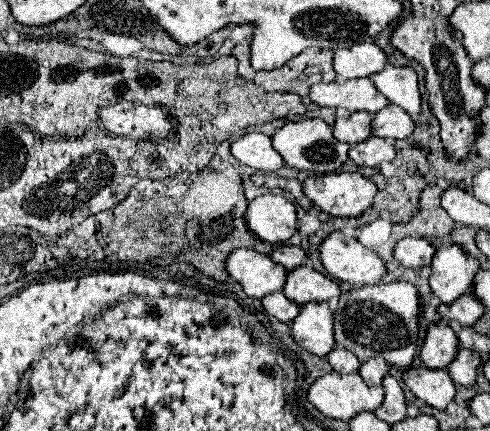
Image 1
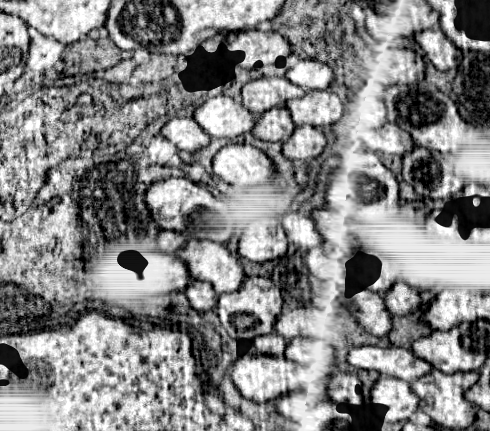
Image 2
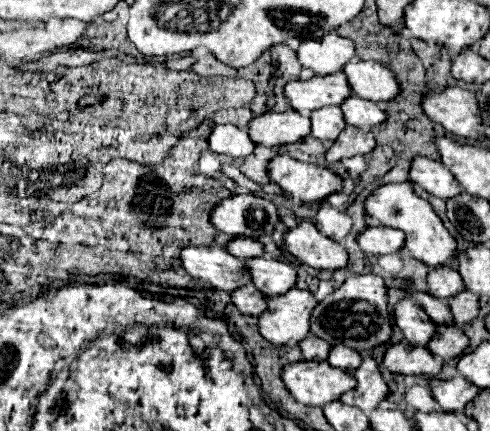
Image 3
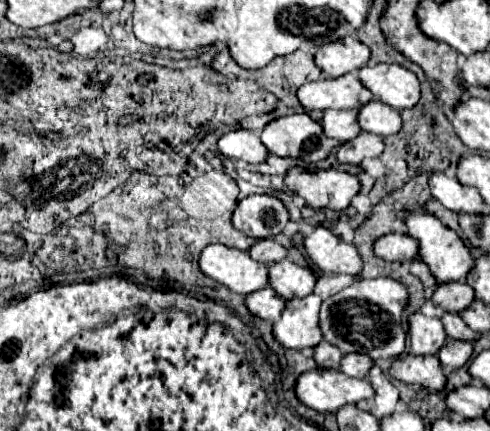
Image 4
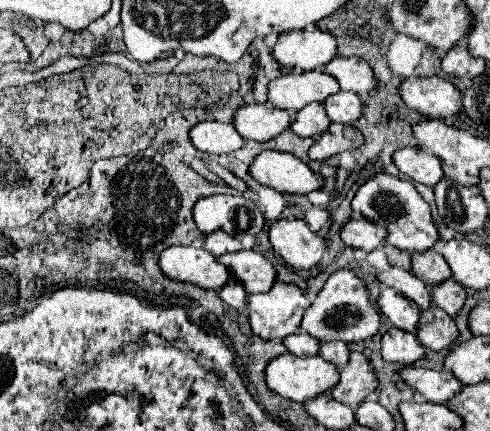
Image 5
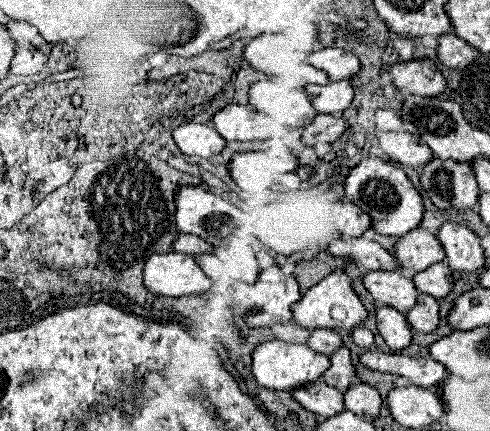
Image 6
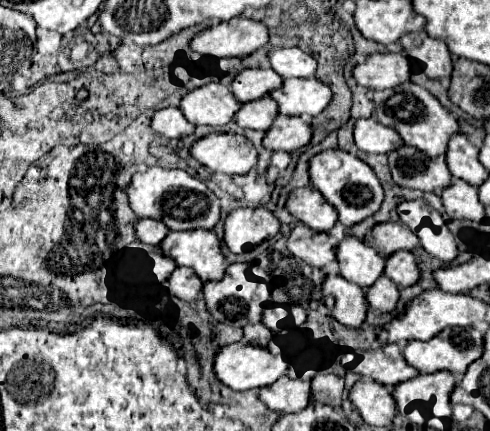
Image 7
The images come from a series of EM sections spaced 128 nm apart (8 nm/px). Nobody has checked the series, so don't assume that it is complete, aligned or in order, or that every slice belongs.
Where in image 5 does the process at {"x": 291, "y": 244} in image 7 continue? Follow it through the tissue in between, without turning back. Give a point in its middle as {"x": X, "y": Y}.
{"x": 404, "y": 282}

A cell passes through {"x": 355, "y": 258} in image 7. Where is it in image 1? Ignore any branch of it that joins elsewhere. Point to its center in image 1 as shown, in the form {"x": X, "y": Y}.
{"x": 440, "y": 348}

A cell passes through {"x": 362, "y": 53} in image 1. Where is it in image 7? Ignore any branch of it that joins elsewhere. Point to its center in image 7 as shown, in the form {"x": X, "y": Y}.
{"x": 238, "y": 37}

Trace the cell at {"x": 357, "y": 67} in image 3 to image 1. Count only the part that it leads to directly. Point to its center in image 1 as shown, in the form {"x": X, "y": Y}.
{"x": 399, "y": 84}

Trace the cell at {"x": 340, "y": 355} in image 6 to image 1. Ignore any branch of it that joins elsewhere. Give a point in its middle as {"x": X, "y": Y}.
{"x": 394, "y": 410}

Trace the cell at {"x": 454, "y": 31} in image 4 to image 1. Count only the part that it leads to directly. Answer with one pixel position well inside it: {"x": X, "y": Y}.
{"x": 483, "y": 26}

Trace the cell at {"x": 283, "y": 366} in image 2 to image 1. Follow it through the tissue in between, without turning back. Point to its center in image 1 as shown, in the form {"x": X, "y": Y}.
{"x": 341, "y": 397}

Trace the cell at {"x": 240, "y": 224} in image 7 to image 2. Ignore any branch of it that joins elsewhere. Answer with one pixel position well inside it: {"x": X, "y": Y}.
{"x": 264, "y": 241}

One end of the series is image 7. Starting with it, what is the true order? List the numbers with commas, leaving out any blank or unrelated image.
7, 2, 6, 5, 3, 4, 1

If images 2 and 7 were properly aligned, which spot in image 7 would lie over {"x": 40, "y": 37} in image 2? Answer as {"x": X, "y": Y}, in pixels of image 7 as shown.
{"x": 41, "y": 29}

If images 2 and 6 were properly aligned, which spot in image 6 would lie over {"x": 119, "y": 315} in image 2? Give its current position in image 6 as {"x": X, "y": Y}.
{"x": 117, "y": 314}

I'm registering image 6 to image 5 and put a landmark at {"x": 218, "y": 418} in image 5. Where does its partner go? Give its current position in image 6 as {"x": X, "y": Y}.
{"x": 221, "y": 411}

